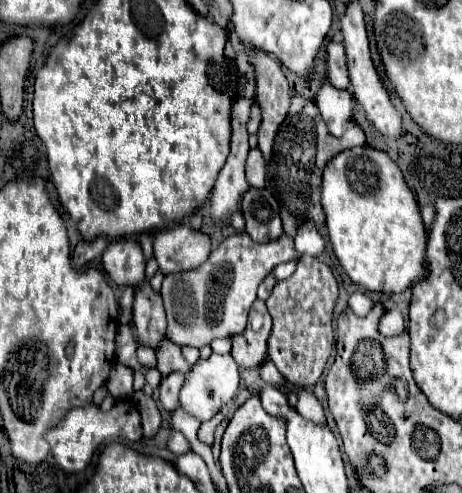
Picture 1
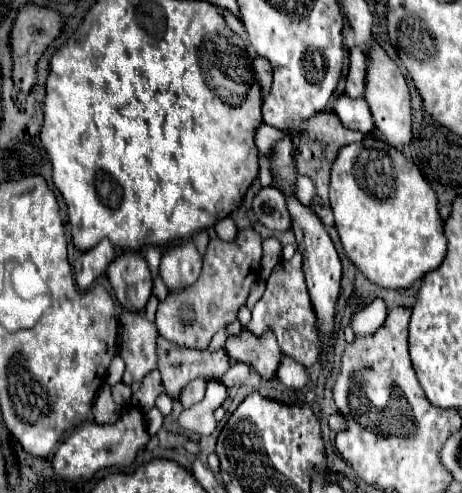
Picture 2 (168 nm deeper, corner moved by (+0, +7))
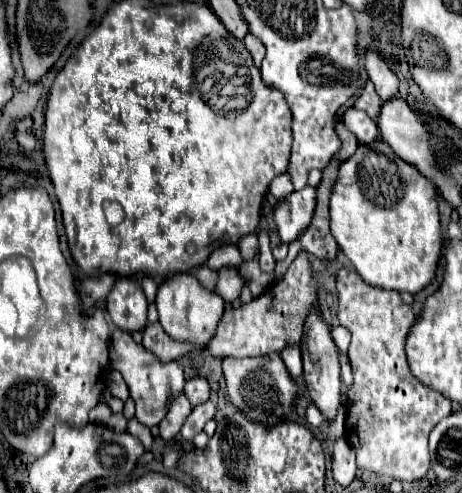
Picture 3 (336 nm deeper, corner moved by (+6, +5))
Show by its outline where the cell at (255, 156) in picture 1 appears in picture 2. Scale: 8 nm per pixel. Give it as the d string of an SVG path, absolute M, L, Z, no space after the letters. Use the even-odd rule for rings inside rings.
M259 152L259 182L261 186L271 186L271 170L267 158Z

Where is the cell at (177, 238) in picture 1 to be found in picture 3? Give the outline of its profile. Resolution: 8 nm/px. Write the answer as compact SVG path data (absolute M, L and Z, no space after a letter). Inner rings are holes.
M173 274L171 278L163 280L157 290L157 310L159 310L159 324L169 334L169 338L179 342L189 342L193 348L185 354L185 360L191 368L201 368L203 364L203 352L209 340L213 338L217 330L217 322L221 320L225 312L225 300L217 292L207 292L195 276L191 274Z

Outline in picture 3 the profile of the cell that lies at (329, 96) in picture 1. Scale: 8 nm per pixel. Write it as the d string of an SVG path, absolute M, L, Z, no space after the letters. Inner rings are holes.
M349 108L343 116L343 124L357 136L357 140L361 144L365 142L373 142L377 140L379 136L379 128L377 128L377 122L371 120L363 110L357 110L357 108Z

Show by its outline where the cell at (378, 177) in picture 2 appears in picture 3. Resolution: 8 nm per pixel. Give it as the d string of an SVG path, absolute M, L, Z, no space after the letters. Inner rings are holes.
M383 140L361 144L357 152L341 164L339 178L333 186L329 212L331 234L365 284L417 294L435 278L443 248L437 188L429 178L421 176L413 164L401 160Z

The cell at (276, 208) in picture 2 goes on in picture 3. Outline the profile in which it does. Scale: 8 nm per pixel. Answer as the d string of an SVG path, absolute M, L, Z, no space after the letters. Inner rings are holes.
M305 186L299 192L293 192L285 202L275 206L275 222L281 236L281 242L289 244L297 240L313 218L317 204L317 192L313 186Z

